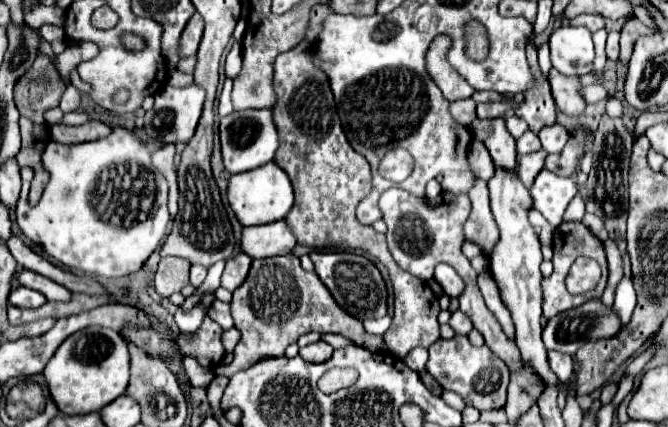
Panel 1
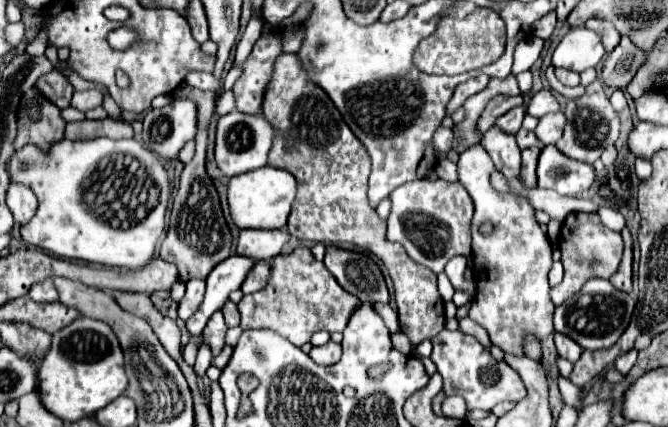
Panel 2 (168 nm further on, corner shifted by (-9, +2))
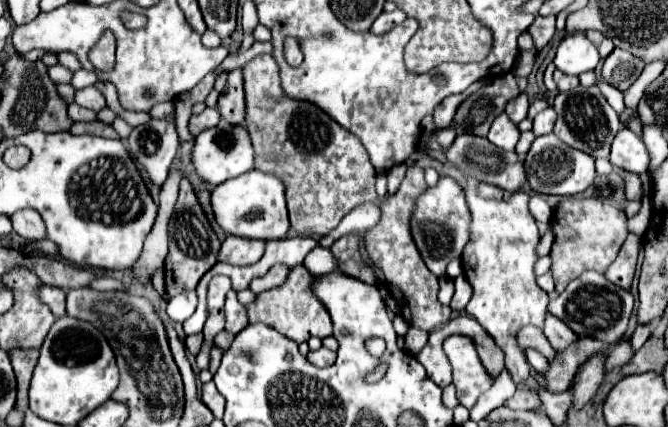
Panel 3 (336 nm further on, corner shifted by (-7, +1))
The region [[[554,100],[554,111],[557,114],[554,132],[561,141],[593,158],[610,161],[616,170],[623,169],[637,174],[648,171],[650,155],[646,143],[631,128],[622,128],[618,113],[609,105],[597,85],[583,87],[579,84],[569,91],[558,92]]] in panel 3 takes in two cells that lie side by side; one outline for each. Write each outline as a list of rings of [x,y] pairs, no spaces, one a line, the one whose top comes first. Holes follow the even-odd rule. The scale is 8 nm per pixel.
[[[579,84],[569,91],[558,92],[554,100],[554,111],[557,114],[554,132],[557,137],[576,150],[607,161],[611,144],[622,129],[622,124],[618,113],[609,105],[599,87],[597,85],[583,87]]]
[[[631,128],[619,130],[610,148],[608,160],[614,169],[643,174],[648,171],[650,155],[646,143]]]

